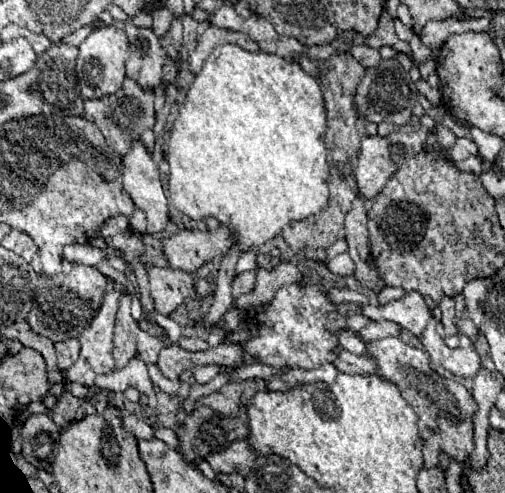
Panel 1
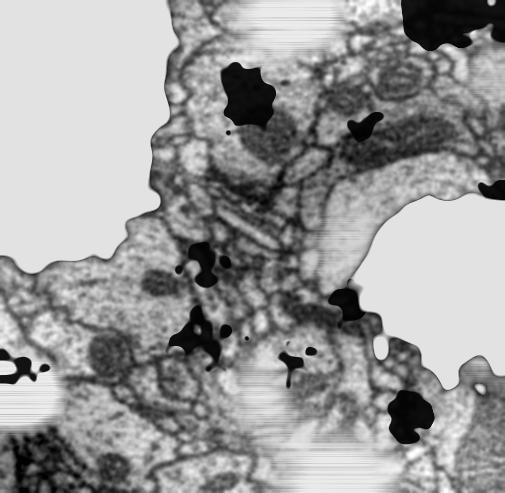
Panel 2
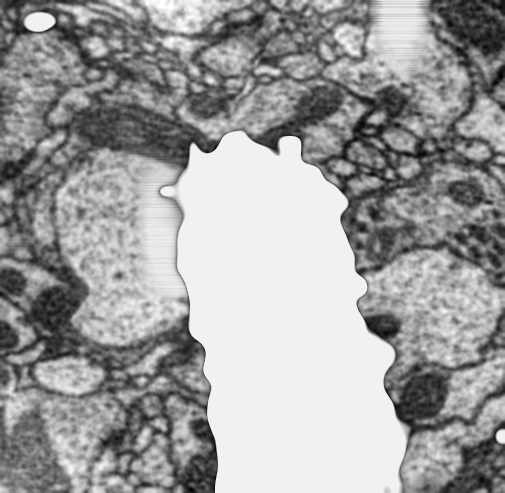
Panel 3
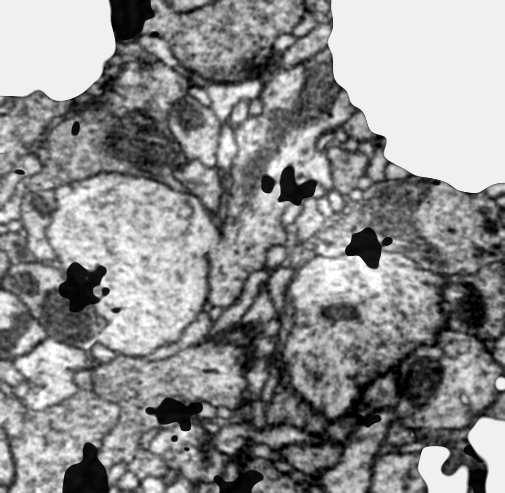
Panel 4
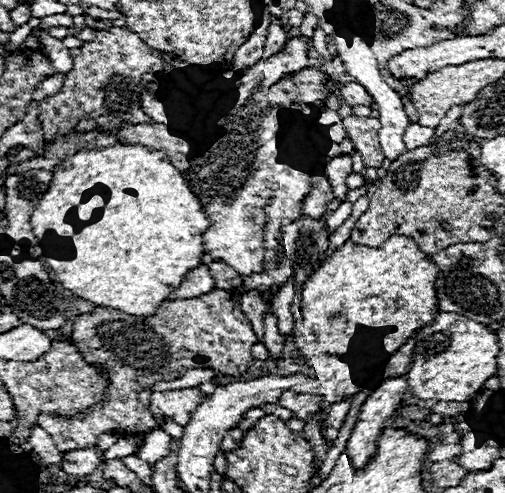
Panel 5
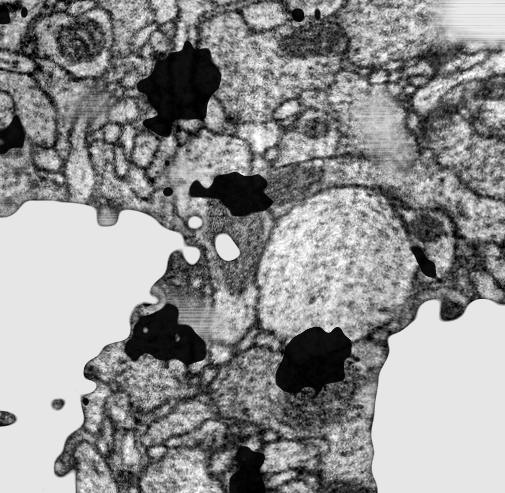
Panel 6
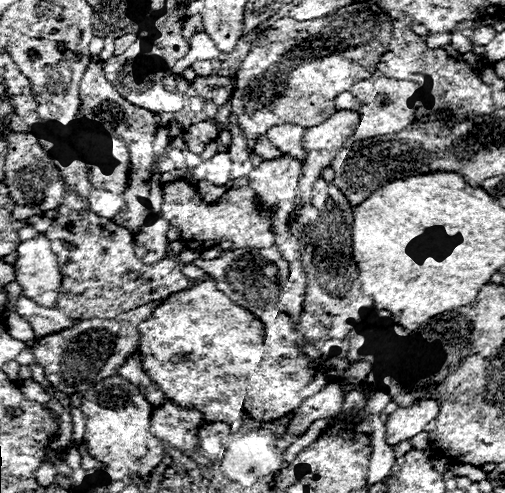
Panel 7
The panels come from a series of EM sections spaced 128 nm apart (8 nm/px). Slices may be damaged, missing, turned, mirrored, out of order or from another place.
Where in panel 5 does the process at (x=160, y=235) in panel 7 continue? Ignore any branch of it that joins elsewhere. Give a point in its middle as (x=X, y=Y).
(x=357, y=59)

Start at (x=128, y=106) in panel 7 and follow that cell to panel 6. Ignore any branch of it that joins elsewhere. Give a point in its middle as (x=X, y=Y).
(x=67, y=93)

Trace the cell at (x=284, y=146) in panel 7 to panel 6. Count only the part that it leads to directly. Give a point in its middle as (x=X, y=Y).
(x=213, y=116)

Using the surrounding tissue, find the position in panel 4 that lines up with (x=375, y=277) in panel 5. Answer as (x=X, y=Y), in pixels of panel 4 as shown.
(x=355, y=281)

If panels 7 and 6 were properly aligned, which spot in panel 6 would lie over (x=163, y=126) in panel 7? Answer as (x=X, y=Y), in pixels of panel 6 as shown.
(x=107, y=94)

